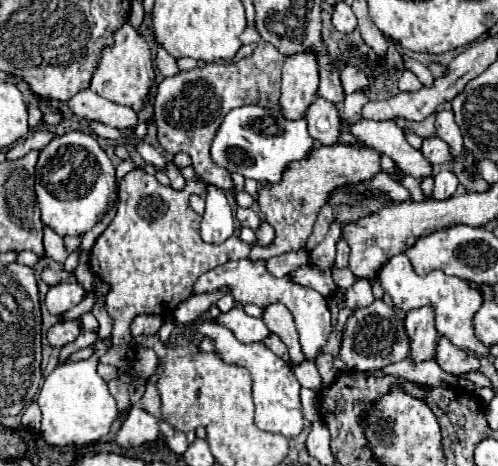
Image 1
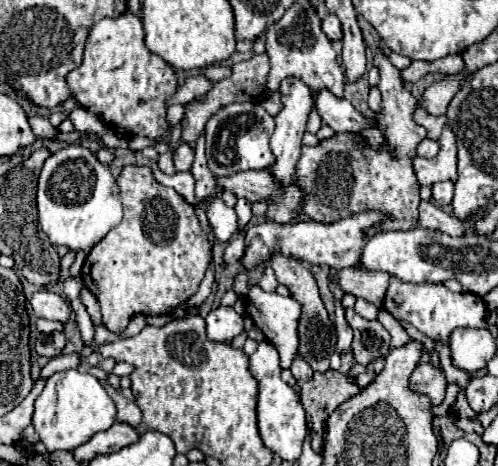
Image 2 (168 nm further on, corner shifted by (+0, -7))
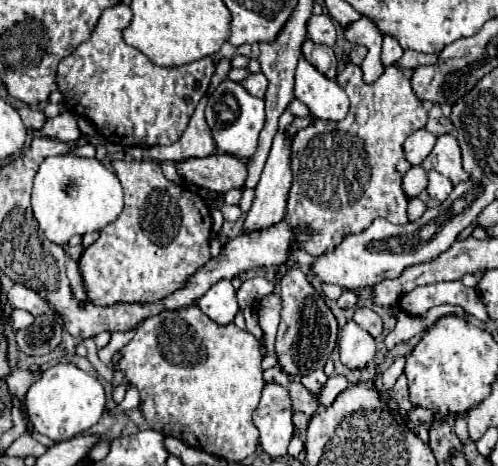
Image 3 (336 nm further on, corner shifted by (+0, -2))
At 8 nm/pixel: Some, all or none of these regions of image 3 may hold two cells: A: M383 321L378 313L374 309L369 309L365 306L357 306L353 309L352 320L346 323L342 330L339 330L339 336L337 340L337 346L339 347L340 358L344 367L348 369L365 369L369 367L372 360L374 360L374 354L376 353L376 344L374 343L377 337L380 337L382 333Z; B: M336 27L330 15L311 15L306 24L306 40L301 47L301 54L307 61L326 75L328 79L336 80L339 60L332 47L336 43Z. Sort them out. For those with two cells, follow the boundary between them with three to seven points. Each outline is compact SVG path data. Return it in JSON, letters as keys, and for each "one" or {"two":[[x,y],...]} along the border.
{"A":{"two":[[352,320],[363,328],[374,339]]},"B":{"two":[[306,40],[310,39],[331,47]]}}

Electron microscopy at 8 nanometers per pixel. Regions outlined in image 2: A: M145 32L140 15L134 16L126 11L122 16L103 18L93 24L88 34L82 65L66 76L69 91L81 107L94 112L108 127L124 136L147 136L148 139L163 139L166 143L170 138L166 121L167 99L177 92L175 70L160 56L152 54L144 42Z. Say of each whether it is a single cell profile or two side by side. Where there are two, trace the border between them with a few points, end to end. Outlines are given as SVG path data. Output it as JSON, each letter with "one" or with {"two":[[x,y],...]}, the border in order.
{"A":"one"}

